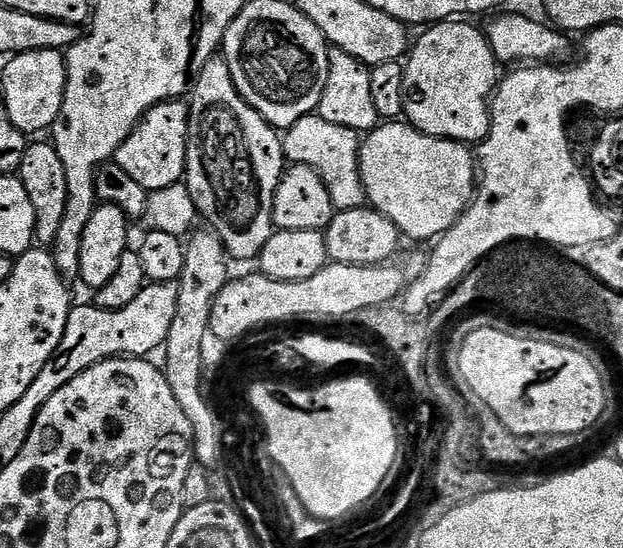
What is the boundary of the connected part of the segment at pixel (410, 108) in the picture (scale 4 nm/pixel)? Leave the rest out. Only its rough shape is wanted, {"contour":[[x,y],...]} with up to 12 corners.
{"contour":[[454,18],[416,37],[404,119],[480,145],[499,65]]}

